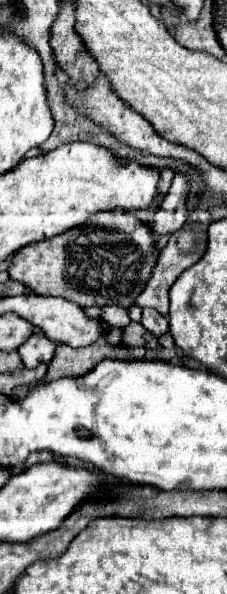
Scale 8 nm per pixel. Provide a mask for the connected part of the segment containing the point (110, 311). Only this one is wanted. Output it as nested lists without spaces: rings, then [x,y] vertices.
[[[103,307],[101,319],[107,321],[111,327],[117,327],[117,329],[125,329],[125,325],[131,323],[127,311],[121,307]]]

